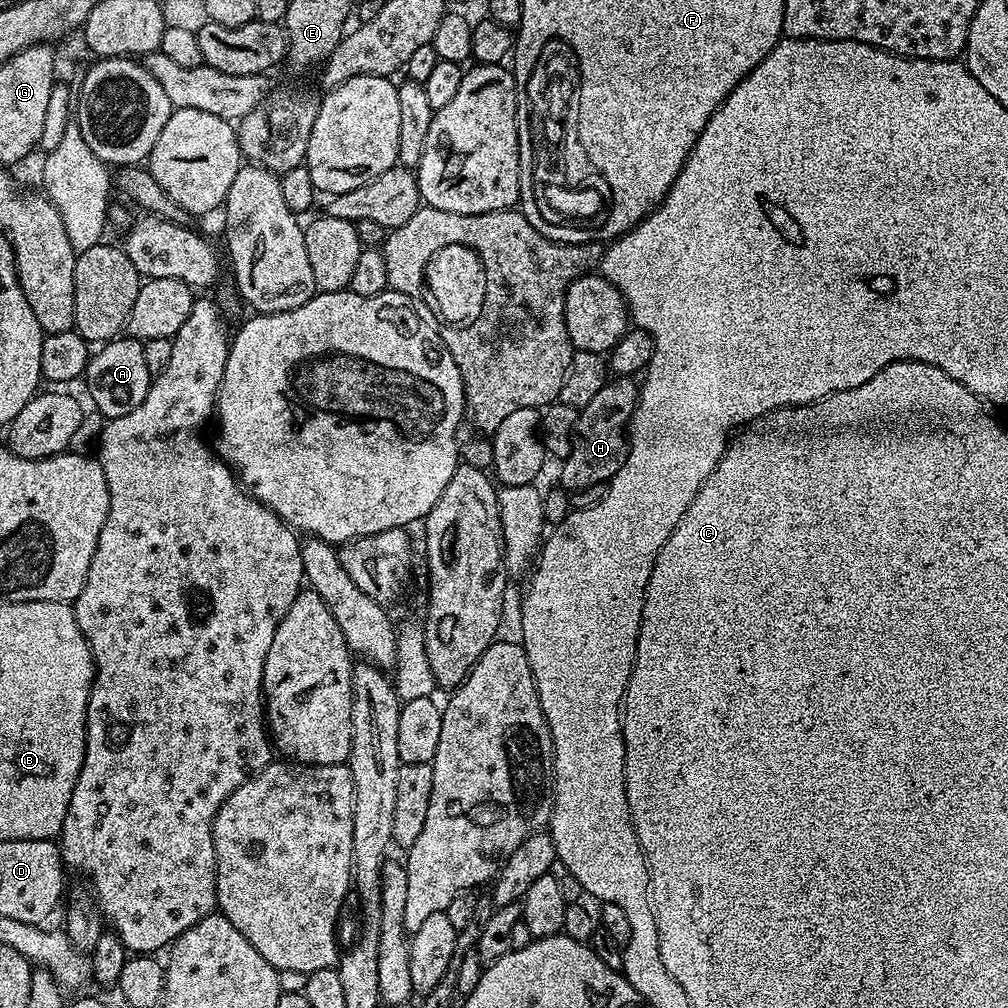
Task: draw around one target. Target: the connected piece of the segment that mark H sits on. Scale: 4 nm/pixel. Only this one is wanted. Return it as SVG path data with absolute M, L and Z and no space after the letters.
M612 378L602 386L602 390L598 390L598 394L594 394L594 398L585 408L579 409L572 449L568 456L563 457L561 464L564 465L560 468L560 484L564 488L569 488L569 493L585 491L595 486L595 484L604 484L612 479L612 476L622 466L622 462L626 462L630 443L628 431L632 418L632 409L636 406L637 395L638 384L635 379Z

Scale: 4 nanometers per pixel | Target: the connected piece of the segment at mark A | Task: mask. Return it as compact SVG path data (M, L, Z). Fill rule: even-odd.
M113 338L91 353L88 369L82 377L82 384L88 387L88 396L92 404L104 415L104 418L121 416L146 398L148 388L154 379L154 373L146 366L146 354L141 341L131 338Z

